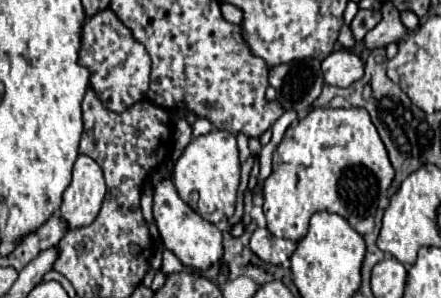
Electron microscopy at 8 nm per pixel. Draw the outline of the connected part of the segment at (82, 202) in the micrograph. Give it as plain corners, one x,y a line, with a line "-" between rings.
79,155
73,167
73,181
71,185
65,189
63,193
63,203
59,209
59,217
67,223
67,229
79,229
85,225
91,225
93,219
99,213
99,207
103,203
105,197
105,179
103,179
103,171
101,167
87,155

